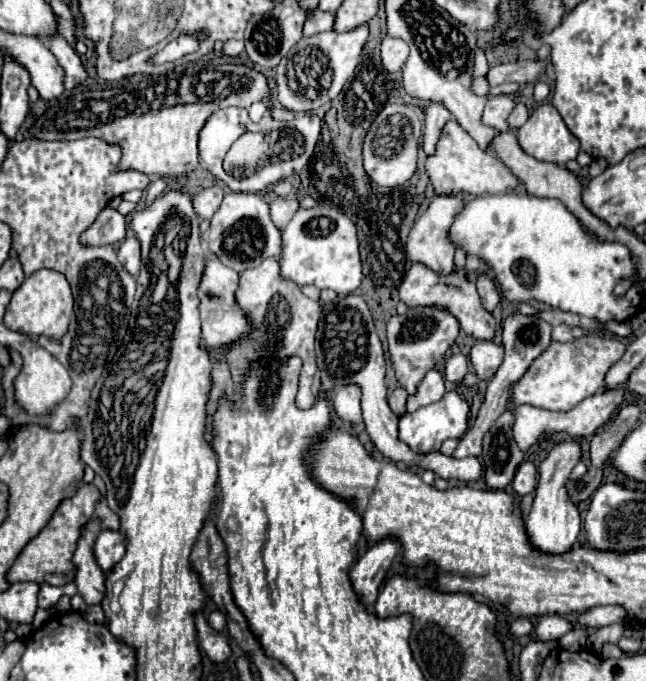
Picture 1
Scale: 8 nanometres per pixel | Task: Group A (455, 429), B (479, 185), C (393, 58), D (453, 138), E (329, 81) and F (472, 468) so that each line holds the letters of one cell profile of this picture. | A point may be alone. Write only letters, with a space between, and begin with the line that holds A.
A
B D
C
E
F

